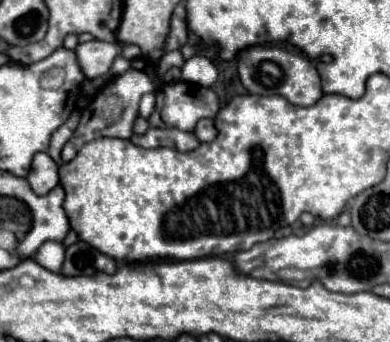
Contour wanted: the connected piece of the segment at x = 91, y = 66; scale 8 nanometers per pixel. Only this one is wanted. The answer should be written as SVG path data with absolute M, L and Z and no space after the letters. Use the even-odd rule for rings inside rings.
M98 39L76 47L78 63L80 63L86 79L96 79L96 77L106 75L118 53L120 53L118 43L106 43L106 41L98 41Z

